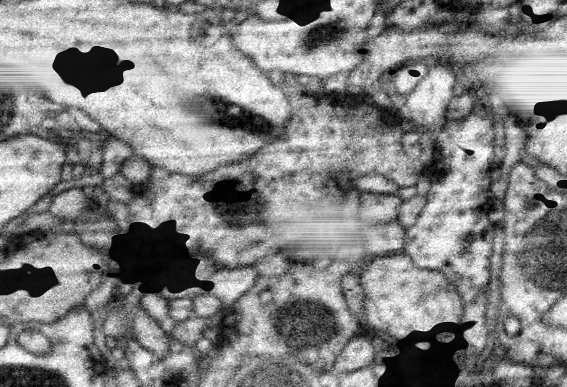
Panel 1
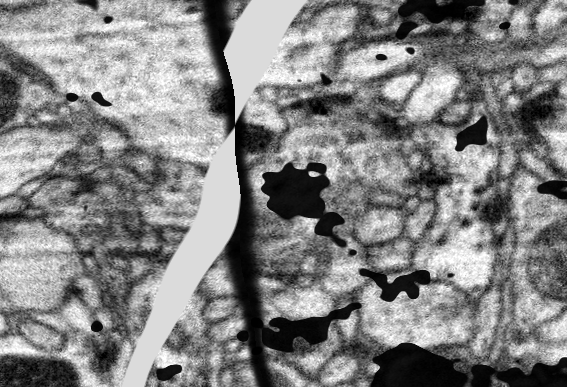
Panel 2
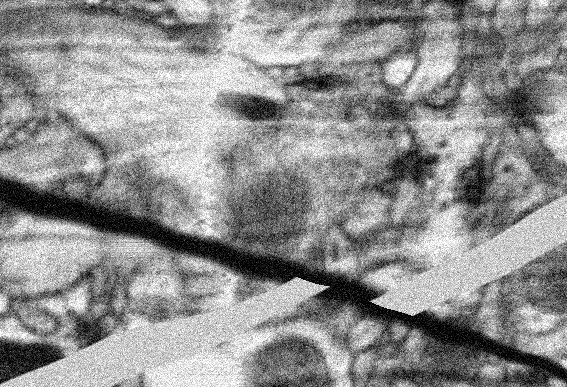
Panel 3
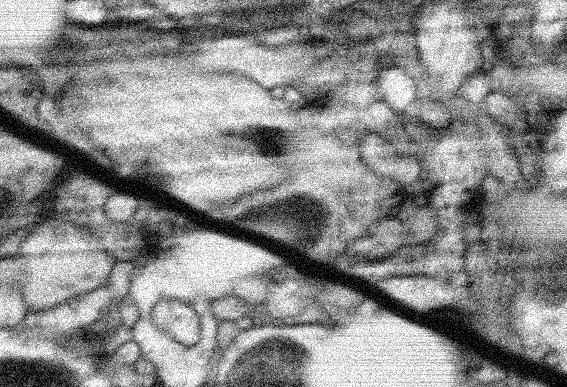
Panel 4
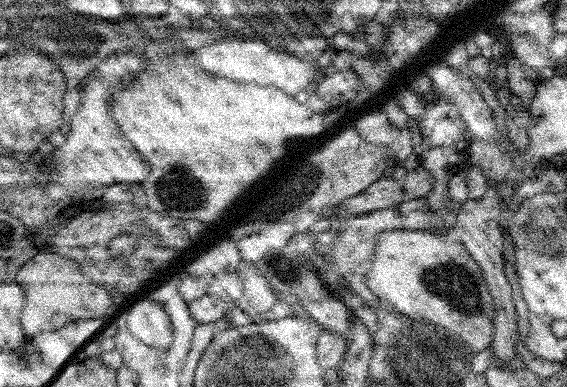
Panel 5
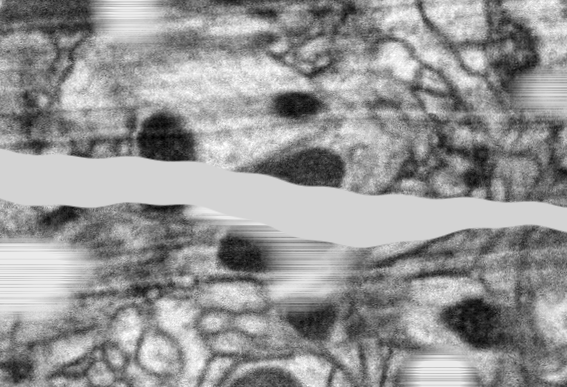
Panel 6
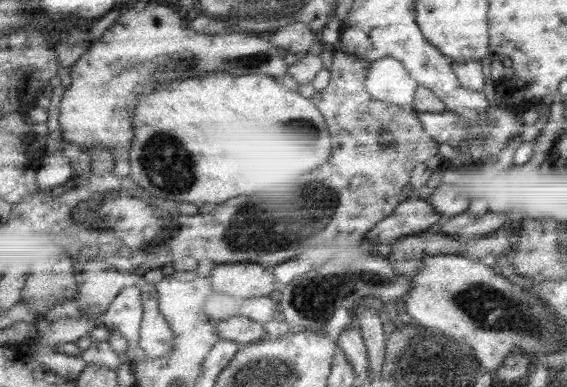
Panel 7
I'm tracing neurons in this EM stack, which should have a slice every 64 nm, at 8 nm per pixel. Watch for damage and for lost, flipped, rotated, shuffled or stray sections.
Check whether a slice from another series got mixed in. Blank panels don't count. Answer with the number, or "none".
none

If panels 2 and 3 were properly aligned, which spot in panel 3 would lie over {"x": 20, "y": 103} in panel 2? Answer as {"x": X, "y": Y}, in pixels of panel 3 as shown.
{"x": 0, "y": 120}

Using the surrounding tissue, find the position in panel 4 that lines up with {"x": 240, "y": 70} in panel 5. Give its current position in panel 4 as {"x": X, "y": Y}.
{"x": 216, "y": 66}

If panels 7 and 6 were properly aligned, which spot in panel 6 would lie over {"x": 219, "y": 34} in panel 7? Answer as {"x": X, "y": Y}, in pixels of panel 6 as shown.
{"x": 221, "y": 13}

